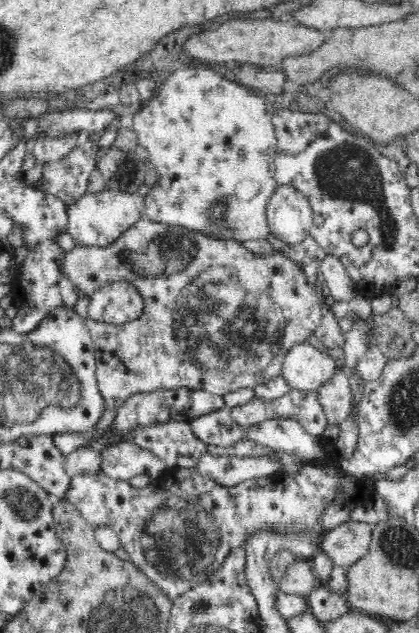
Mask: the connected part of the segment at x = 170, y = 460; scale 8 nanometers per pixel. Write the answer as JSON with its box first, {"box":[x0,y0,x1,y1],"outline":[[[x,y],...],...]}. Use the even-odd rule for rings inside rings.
{"box":[132,421,210,467],"outline":[[[174,421],[144,427],[132,435],[142,448],[153,451],[166,466],[194,467],[201,455],[210,447],[194,431],[192,422]]]}

